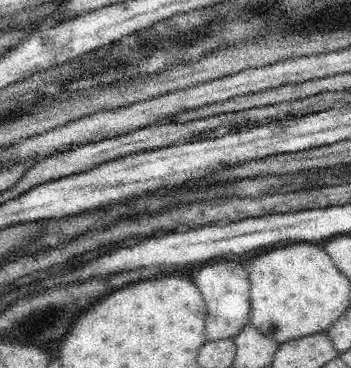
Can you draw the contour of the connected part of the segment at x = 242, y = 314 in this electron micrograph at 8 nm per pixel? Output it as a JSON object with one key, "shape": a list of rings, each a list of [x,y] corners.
{"shape":[[[225,259],[205,263],[194,278],[198,290],[204,296],[207,315],[204,334],[208,341],[234,338],[250,322],[250,278],[249,267]]]}

